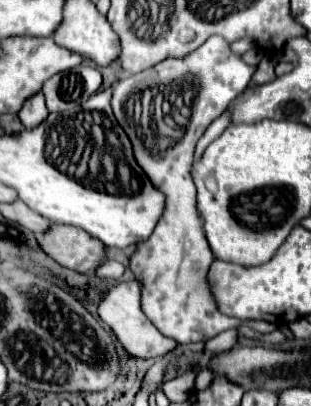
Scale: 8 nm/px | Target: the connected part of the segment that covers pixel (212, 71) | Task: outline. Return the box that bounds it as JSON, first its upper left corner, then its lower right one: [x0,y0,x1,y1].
[111,36,277,344]

